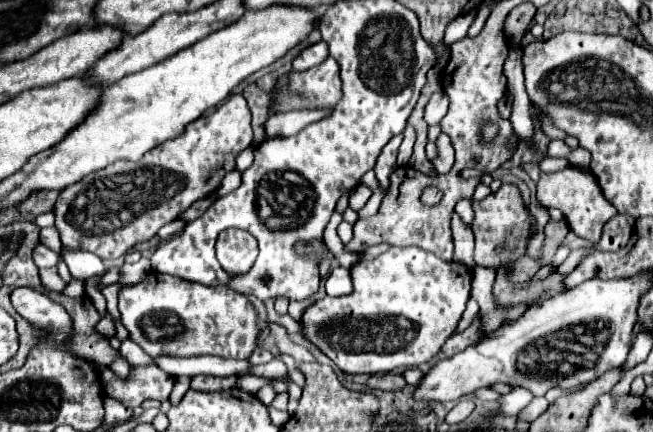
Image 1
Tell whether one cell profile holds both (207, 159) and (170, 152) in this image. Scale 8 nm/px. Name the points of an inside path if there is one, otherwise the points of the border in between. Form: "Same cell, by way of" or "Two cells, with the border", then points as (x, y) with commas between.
Same cell, by way of (196, 163)

